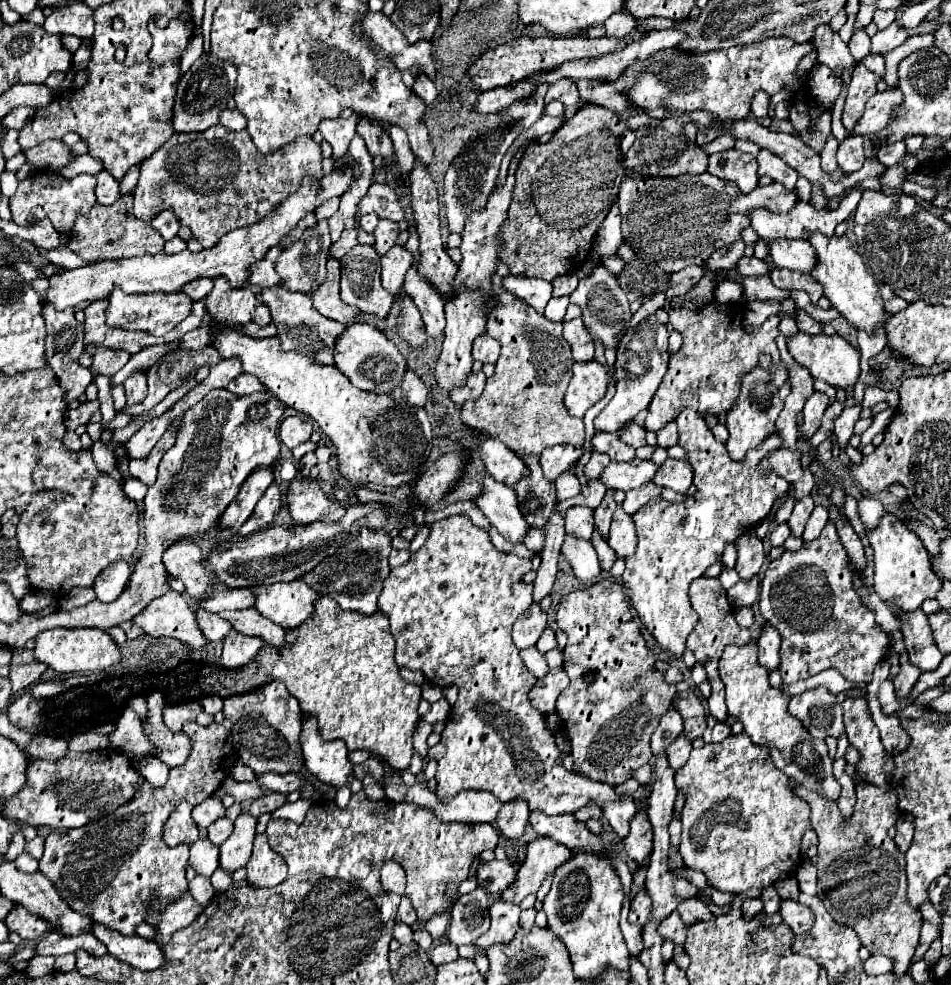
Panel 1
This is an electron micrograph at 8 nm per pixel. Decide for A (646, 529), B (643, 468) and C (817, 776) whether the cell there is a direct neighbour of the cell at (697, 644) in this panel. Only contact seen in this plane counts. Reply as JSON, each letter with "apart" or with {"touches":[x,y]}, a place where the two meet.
{"A":{"touches":[693,609]},"B":"apart","C":{"touches":[719,674]}}

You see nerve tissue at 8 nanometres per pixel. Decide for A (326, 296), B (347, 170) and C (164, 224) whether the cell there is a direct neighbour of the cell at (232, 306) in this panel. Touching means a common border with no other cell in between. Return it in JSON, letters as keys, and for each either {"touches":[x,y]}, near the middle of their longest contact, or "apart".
{"A":"apart","B":{"touches":[230,281]},"C":"apart"}

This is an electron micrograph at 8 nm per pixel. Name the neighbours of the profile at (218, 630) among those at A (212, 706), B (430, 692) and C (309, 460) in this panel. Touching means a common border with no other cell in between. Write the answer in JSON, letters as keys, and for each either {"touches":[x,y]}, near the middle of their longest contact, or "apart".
{"A":"apart","B":"apart","C":"apart"}

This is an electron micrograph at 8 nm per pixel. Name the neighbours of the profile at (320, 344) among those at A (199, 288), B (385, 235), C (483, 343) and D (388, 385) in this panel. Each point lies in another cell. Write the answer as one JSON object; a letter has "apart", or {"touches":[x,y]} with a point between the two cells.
{"A":"apart","B":"apart","C":"apart","D":{"touches":[335,342]}}

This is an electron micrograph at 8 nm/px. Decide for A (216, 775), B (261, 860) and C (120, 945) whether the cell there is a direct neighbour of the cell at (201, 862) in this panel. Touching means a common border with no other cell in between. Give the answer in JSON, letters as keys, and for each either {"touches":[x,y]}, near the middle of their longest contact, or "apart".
{"A":{"touches":[188,853]},"B":"apart","C":"apart"}

